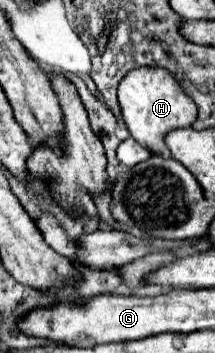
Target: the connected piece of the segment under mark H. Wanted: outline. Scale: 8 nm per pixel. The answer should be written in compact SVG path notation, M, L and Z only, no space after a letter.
M152 68L132 70L120 82L118 102L132 138L140 146L162 158L170 158L170 150L164 142L166 134L176 128L190 128L198 116L196 104L184 94L184 90L180 90L176 78L172 78L172 74L166 74L166 70L152 70Z

